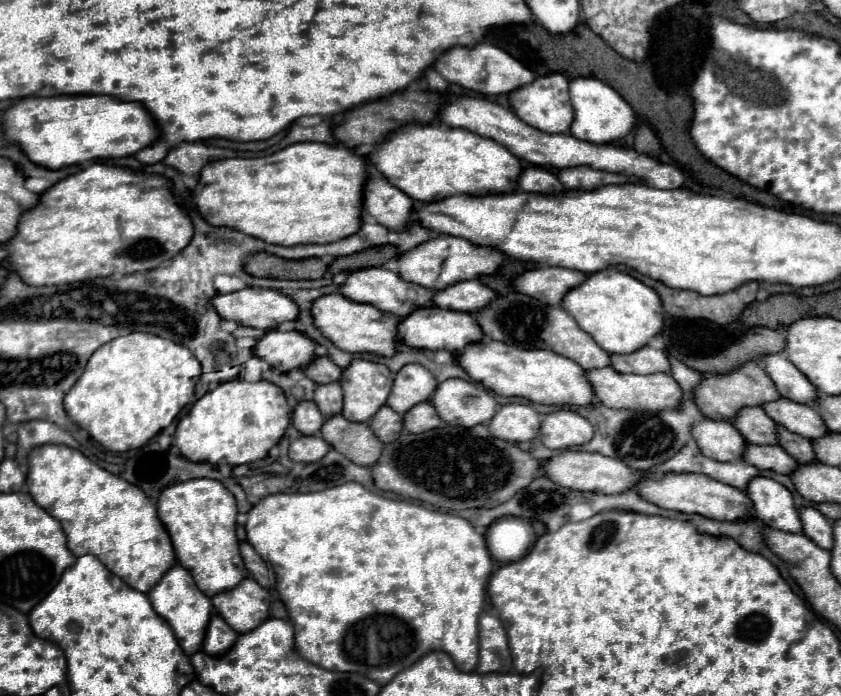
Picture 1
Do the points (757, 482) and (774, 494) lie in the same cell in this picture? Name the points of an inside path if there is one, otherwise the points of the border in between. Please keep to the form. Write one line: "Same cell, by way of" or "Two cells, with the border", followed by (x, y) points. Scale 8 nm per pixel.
Same cell, by way of (773, 492)

